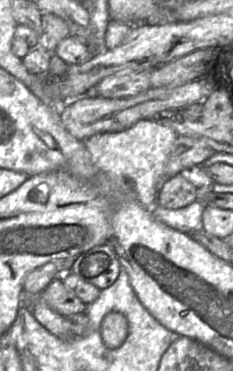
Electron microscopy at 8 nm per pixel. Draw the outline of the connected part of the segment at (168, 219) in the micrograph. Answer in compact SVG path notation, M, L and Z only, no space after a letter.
M198 200L180 209L167 209L156 204L152 213L167 226L193 237L194 232L202 229L205 207L204 202Z

